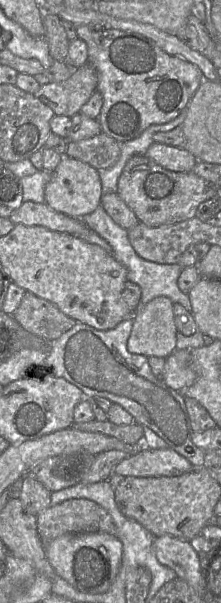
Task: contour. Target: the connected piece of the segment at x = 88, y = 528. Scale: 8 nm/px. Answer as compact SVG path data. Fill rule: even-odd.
M71 499L50 506L36 516L37 532L43 546L65 534L107 533L116 536L110 514L88 499Z

